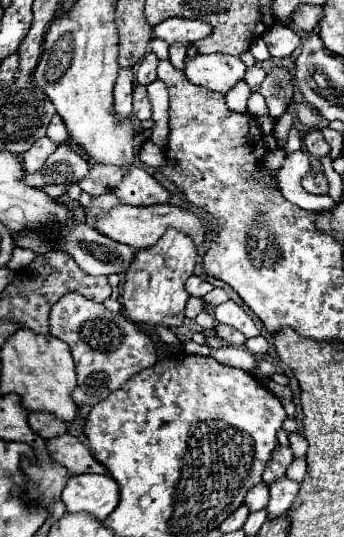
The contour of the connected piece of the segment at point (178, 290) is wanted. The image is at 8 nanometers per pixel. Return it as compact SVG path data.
M167 230L155 246L137 250L131 268L127 268L127 282L123 286L123 308L127 318L135 322L137 326L143 326L149 330L155 330L157 326L179 328L185 320L185 304L189 300L189 292L185 290L185 280L193 274L195 262L197 262L197 248L191 246L191 240L187 240L187 236L175 230Z

